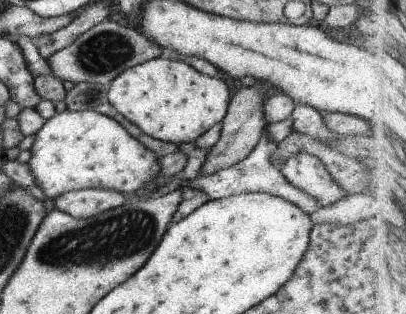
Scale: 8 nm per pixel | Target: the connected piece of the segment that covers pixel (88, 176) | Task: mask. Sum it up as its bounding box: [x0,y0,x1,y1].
[25,111,159,213]

